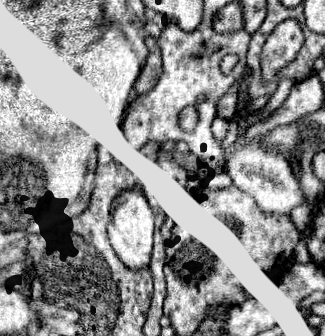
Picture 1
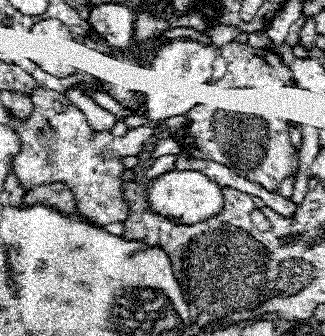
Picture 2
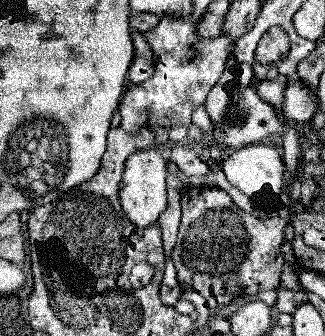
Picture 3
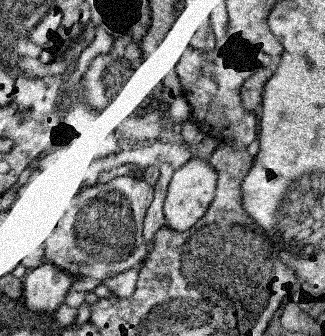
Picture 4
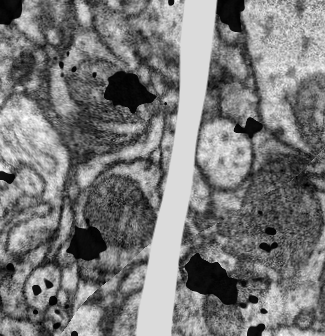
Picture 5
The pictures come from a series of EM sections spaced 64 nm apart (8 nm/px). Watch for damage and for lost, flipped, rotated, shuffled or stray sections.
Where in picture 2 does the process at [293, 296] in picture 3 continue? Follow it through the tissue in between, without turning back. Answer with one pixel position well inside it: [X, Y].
[308, 37]

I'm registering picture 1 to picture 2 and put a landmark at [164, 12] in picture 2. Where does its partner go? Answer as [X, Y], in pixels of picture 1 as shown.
[321, 149]

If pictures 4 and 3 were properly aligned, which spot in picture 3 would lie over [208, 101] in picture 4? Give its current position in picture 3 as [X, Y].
[178, 91]

